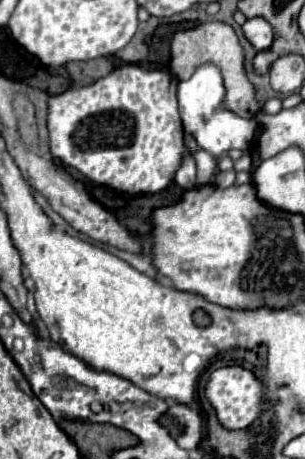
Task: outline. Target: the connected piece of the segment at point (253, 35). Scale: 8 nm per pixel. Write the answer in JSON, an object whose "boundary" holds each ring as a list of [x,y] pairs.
{"boundary":[[[264,18],[246,20],[246,24],[242,26],[242,30],[244,30],[244,36],[250,40],[250,44],[256,50],[266,50],[274,42],[274,28]]]}

